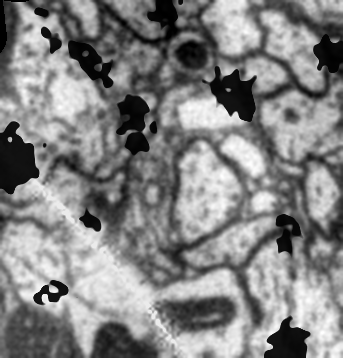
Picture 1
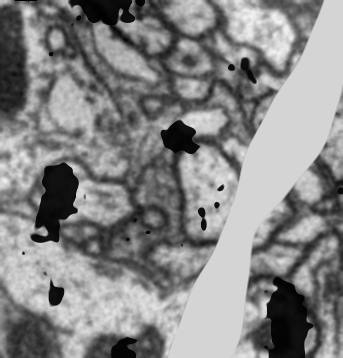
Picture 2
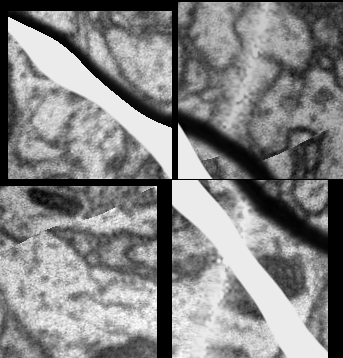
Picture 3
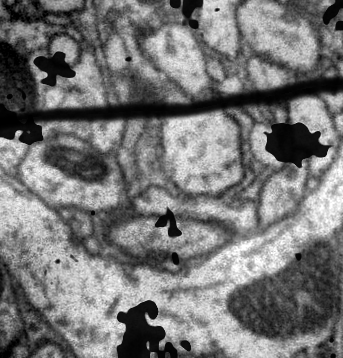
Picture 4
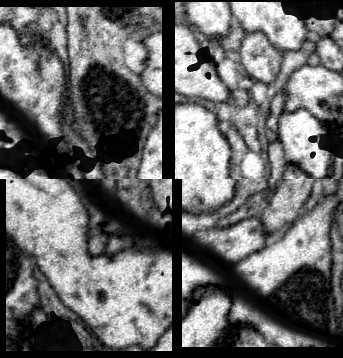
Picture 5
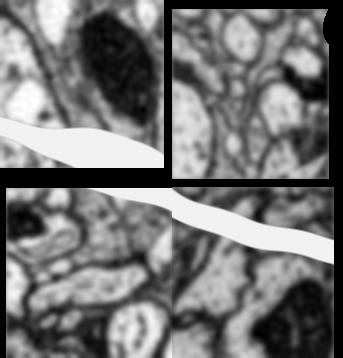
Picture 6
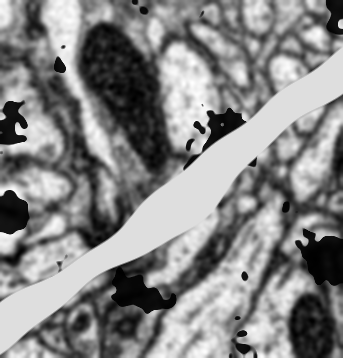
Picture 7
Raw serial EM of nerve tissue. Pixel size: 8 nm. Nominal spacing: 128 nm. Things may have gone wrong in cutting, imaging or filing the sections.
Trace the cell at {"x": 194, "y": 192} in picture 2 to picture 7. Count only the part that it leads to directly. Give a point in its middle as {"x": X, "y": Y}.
{"x": 192, "y": 107}

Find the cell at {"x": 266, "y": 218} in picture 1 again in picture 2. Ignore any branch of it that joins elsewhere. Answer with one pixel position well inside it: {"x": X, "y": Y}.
{"x": 190, "y": 260}

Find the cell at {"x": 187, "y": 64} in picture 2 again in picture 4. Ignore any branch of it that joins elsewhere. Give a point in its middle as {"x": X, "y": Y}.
{"x": 216, "y": 71}

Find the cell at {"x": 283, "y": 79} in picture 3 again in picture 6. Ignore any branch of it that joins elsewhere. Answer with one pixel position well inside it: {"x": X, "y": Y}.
{"x": 307, "y": 65}

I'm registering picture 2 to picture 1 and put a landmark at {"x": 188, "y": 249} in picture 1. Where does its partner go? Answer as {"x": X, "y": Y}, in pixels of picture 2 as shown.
{"x": 194, "y": 259}

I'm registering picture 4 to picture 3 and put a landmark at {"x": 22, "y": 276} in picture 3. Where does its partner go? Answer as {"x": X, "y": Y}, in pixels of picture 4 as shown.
{"x": 25, "y": 248}

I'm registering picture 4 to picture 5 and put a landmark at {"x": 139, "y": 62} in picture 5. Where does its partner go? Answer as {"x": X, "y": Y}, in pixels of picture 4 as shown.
{"x": 167, "y": 57}

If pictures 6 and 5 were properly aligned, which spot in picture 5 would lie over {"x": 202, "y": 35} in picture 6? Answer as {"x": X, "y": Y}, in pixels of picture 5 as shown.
{"x": 221, "y": 44}

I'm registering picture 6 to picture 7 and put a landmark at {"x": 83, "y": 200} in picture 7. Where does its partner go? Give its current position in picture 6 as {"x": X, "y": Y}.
{"x": 75, "y": 249}

